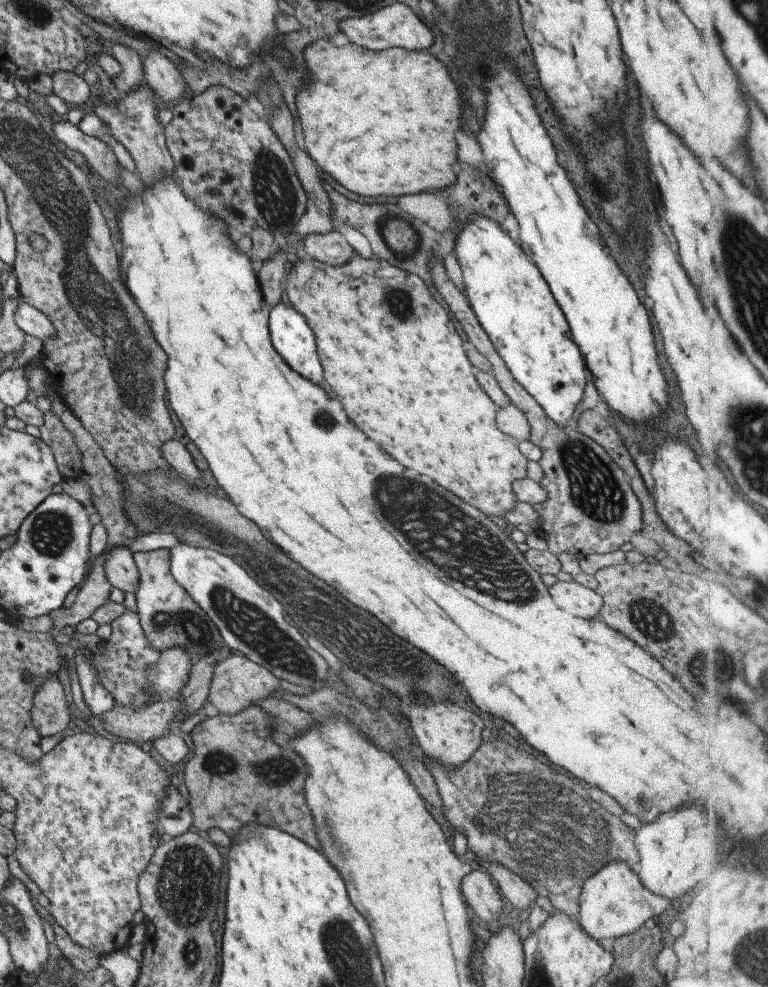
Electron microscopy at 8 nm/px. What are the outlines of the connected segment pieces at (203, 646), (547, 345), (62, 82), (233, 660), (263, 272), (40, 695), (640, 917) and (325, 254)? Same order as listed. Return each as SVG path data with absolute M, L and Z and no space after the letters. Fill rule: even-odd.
M169 548L133 553L139 570L137 615L147 639L160 652L168 647L184 647L193 658L199 661L206 653L226 651L227 647L218 630L205 610L182 588L170 572L171 554Z
M476 216L474 220L466 218L457 227L459 237L455 242L456 262L462 267L463 282L466 283L466 298L476 313L478 322L486 331L496 352L506 363L514 380L521 384L530 396L539 402L544 412L561 427L572 425L571 416L584 394L584 386L590 379L587 366L578 345L572 340L570 327L548 284L544 282L538 267L514 242L506 232L500 230L497 222L484 216Z
M56 71L51 77L54 94L65 100L71 107L87 106L93 99L89 84L74 71Z
M227 652L215 666L207 704L211 705L212 713L235 715L258 701L274 697L278 689L283 690L280 679L270 669L242 654Z
M280 250L275 257L263 263L262 267L257 267L262 296L268 308L276 306L282 300L282 282L286 278L288 265L286 253Z
M48 675L41 688L35 692L31 710L34 726L42 737L71 731L73 724L68 705L58 677Z
M614 859L583 882L579 894L579 911L575 917L587 935L598 942L633 933L648 918L662 914L672 904L667 898L650 892L642 884L636 870L625 860Z
M332 230L326 234L308 234L304 240L305 252L312 259L337 267L348 263L355 255L354 249L342 234Z

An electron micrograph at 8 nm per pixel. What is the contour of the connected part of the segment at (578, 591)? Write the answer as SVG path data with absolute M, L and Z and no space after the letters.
M558 581L549 586L550 596L558 606L570 608L576 616L585 618L599 615L603 598L595 591L576 581Z

